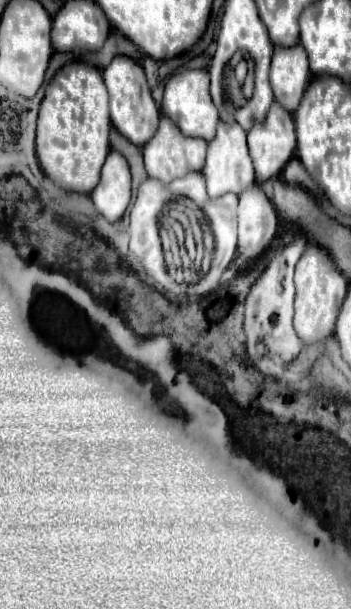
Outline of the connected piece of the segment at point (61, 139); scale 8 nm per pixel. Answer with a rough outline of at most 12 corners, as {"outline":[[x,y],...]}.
{"outline":[[68,63],[40,105],[36,157],[92,193],[110,153],[102,73]]}

